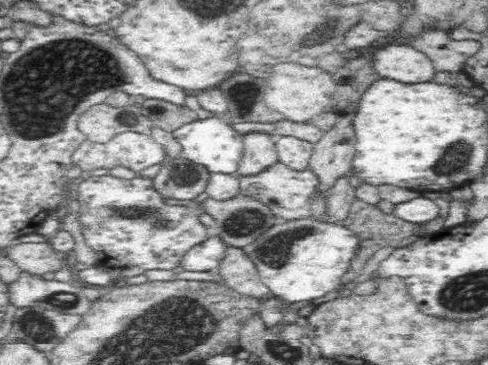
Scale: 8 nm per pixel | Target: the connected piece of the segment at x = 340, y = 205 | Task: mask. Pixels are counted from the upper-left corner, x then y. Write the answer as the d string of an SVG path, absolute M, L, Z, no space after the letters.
M349 174L336 178L334 184L326 191L324 199L329 206L329 215L324 220L332 222L344 220L355 199L355 188L350 185Z

